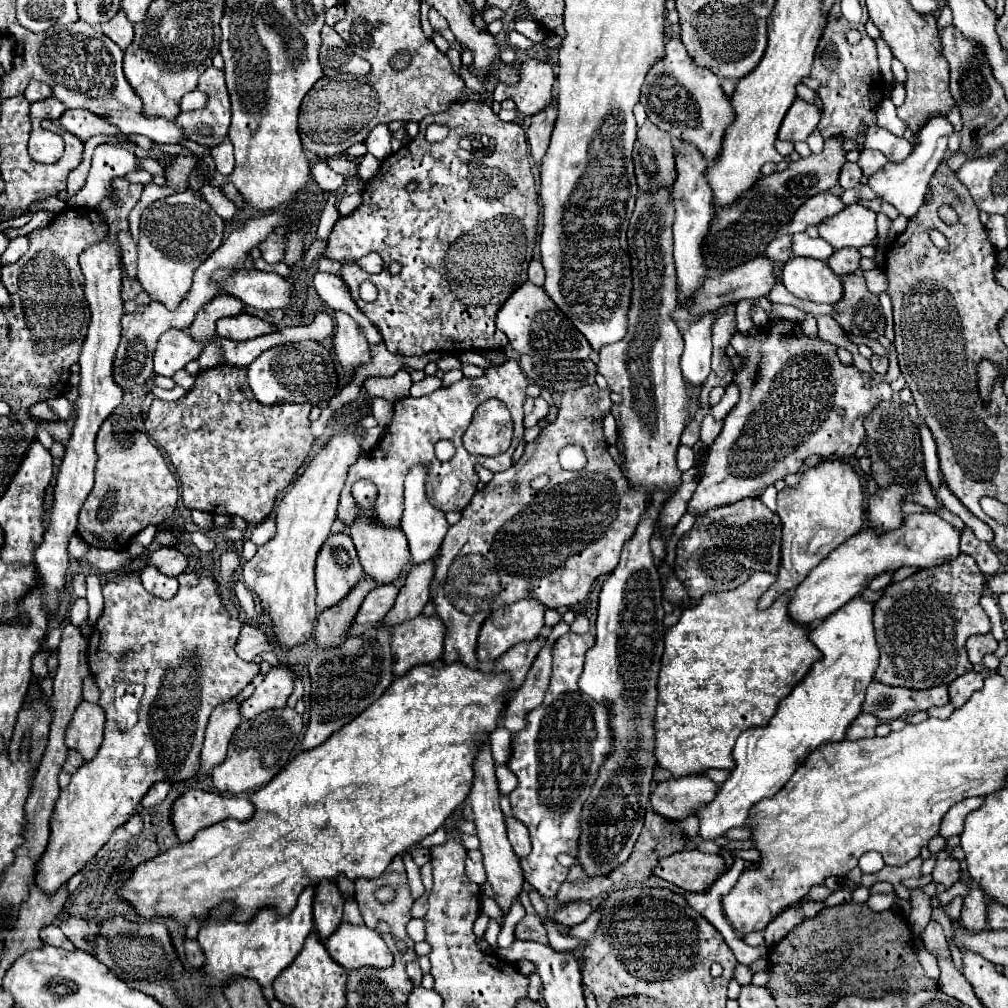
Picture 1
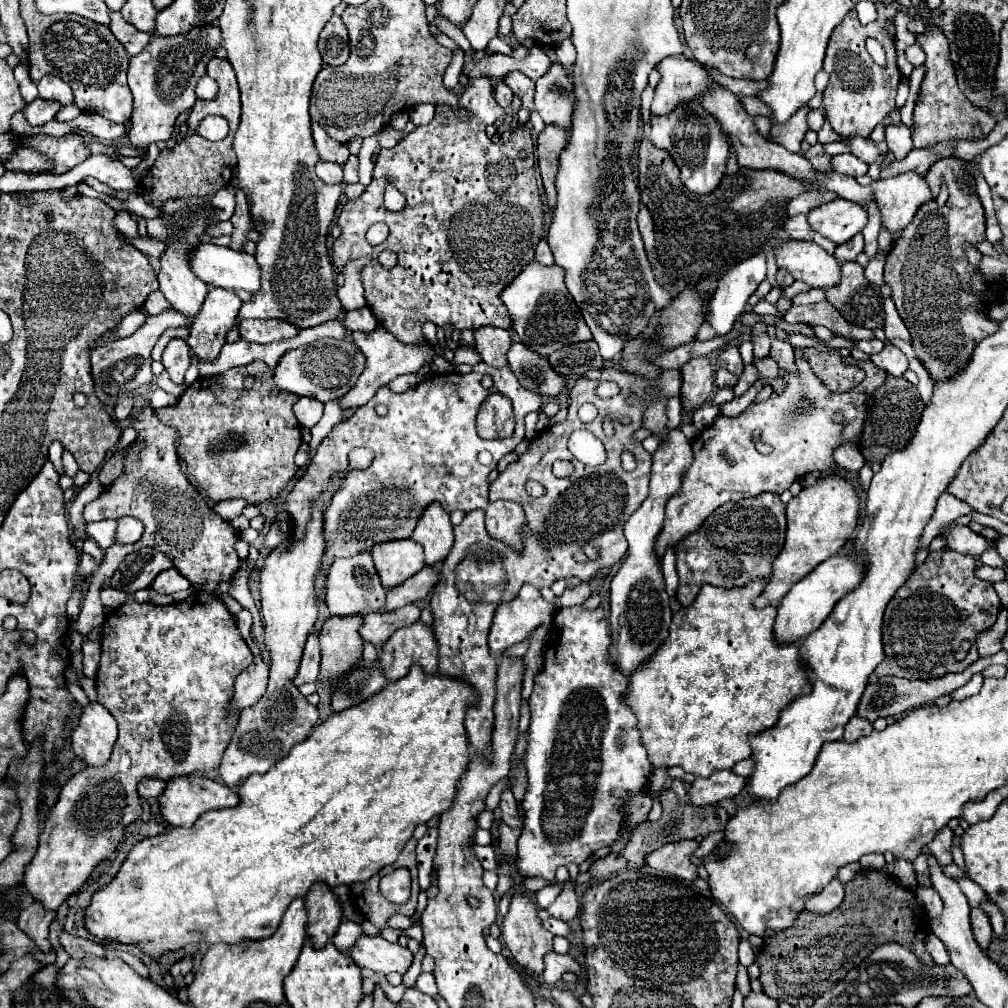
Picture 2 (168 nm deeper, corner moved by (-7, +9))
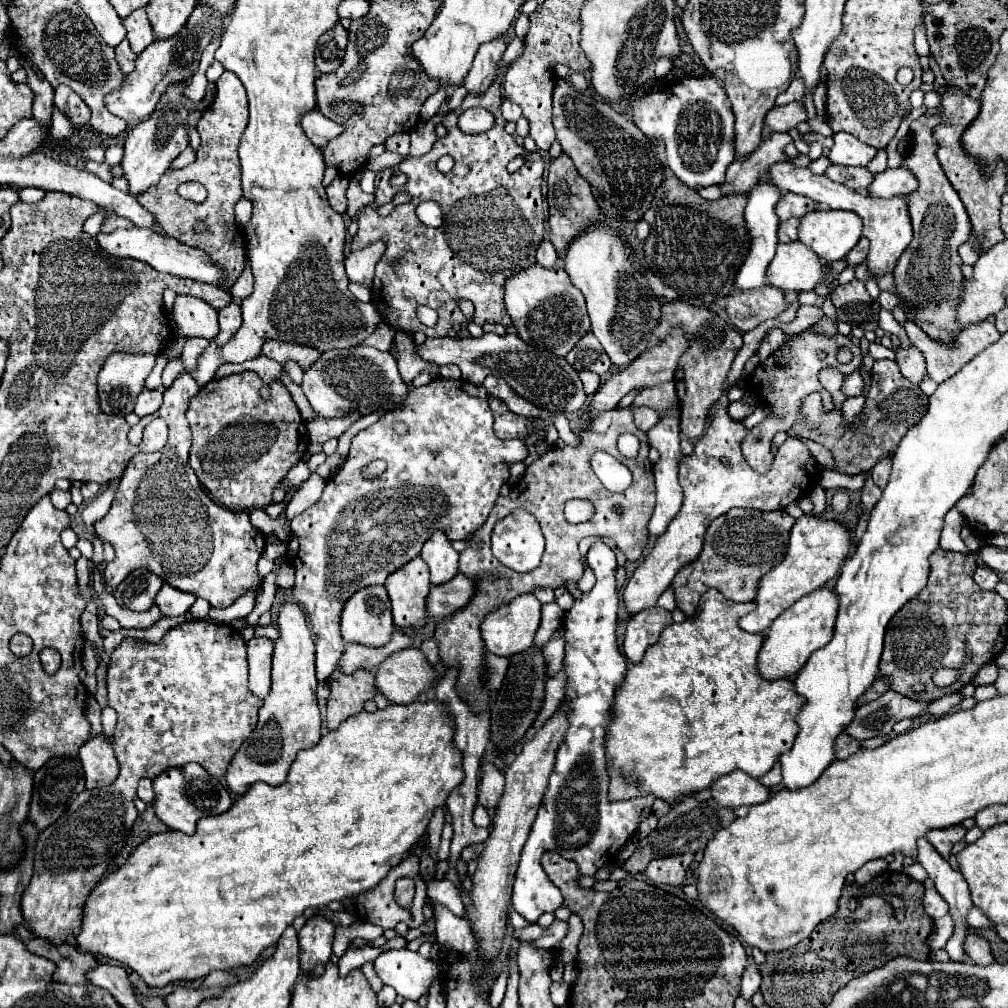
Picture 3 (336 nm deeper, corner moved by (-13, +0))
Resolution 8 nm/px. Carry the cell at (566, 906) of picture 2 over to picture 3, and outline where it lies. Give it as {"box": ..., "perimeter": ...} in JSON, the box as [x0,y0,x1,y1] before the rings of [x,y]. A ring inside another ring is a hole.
{"box":[534,920,568,950],"perimeter":[[[554,920],[544,930],[544,934],[538,940],[534,940],[534,946],[538,944],[538,948],[542,948],[542,950],[552,950],[566,936],[566,932],[568,932],[568,924],[566,922],[560,922],[560,920]]]}

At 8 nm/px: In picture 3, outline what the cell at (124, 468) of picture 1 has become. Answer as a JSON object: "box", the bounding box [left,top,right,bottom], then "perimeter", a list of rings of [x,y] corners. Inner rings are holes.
{"box":[134,390,162,418],"perimeter":[[[142,390],[142,394],[138,394],[138,398],[136,398],[134,412],[142,418],[152,412],[158,412],[160,406],[162,406],[162,392],[160,390]]]}

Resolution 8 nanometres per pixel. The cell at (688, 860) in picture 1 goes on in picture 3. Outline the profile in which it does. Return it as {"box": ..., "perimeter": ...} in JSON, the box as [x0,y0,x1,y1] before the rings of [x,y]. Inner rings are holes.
{"box":[644,854,694,886],"perimeter":[[[678,854],[678,856],[658,858],[648,864],[644,874],[652,882],[682,886],[686,880],[686,870],[692,866],[692,862],[694,862],[694,854]]]}

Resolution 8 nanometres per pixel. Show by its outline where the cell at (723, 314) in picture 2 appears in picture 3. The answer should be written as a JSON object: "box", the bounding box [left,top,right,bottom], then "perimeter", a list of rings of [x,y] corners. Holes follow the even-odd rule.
{"box":[736,172,782,290],"perimeter":[[[766,172],[758,180],[758,184],[748,192],[748,204],[744,210],[744,220],[750,230],[750,254],[746,256],[746,262],[742,264],[742,270],[738,272],[736,278],[736,288],[738,290],[752,290],[752,288],[762,288],[766,284],[766,268],[770,260],[774,258],[776,244],[778,244],[778,216],[774,212],[776,202],[780,200],[782,192],[776,186],[770,186],[770,178],[766,178]]]}

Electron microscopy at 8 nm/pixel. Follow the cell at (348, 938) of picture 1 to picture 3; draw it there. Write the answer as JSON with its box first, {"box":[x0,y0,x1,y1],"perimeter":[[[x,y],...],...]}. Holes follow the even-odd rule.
{"box":[374,950,440,1002],"perimeter":[[[388,950],[374,960],[376,974],[406,1000],[418,1002],[440,976],[438,962],[412,950]]]}

